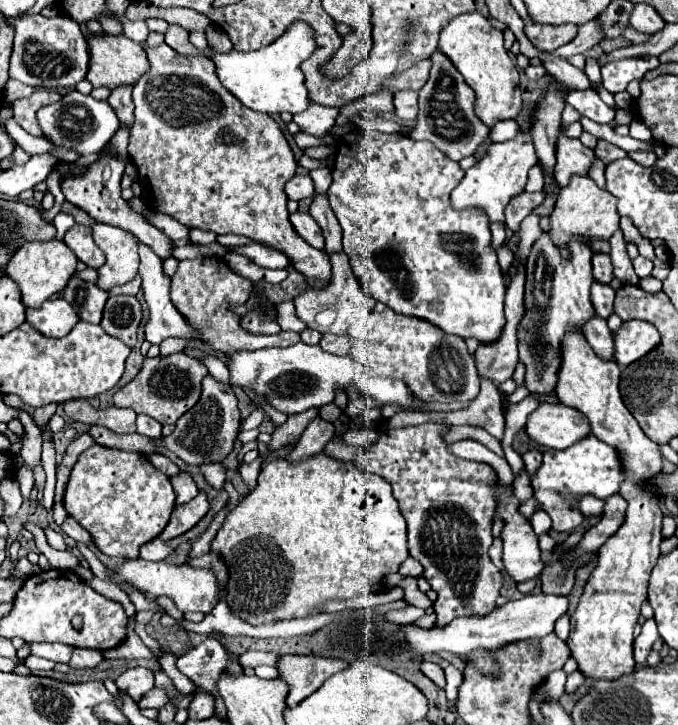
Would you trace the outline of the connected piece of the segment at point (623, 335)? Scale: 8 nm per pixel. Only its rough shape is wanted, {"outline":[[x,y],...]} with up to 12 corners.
{"outline":[[645,320],[613,332],[615,360],[629,366],[659,344]]}

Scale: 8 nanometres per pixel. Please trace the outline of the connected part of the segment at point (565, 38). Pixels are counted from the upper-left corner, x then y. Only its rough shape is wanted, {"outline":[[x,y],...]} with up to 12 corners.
{"outline":[[527,24],[535,48],[553,52],[577,36],[575,24]]}

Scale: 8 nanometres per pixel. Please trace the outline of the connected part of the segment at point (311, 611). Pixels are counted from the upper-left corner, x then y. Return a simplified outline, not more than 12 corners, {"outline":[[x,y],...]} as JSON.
{"outline":[[269,462],[217,530],[251,626],[385,592],[391,484]]}

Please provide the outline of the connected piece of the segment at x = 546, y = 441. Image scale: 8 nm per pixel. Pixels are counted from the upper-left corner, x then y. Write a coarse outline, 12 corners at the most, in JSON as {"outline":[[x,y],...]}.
{"outline":[[545,402],[525,432],[545,448],[563,450],[591,432],[587,416]]}

